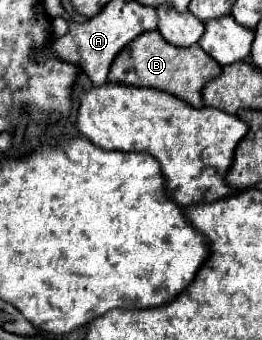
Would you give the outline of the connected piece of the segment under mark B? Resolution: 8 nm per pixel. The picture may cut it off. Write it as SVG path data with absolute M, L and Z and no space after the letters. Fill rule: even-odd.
M157 31L141 33L137 39L133 39L113 61L109 71L109 81L125 83L125 85L137 85L137 87L153 87L165 93L171 93L191 107L203 107L201 89L207 81L217 77L221 73L221 65L213 61L199 45L193 45L189 49L175 49L169 45Z

